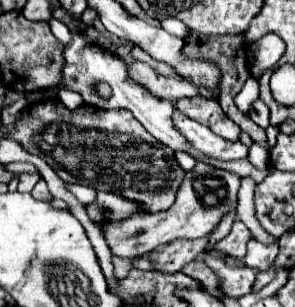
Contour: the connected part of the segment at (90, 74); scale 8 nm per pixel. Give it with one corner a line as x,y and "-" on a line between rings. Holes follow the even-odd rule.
87,26
85,30
77,30
77,32
71,32
73,34
73,40
67,44
65,48
65,66
63,66
63,78
65,78
65,86
69,90
75,90
83,96
85,104
91,104
91,106
99,106
99,108
125,108
129,110
143,126
145,130
155,136
159,142
163,142
165,146
173,148
175,152
187,152
189,156
193,156
195,160
203,162
203,164
209,164
213,168
219,168
219,170
225,170
225,172
231,172
231,174
237,174
239,178
253,178
255,184
261,184
267,176
269,176
269,170
257,170
251,162
241,162
241,160
233,160
233,162
223,162
223,160
215,160
215,158
209,158
205,154
201,154
199,150
195,150
187,138
183,134
179,134
179,130
175,128
173,124
173,112
175,112
175,104
171,100
163,100
163,98
157,98
155,94
151,94
147,88
143,88
139,82
131,80
129,78
129,72
127,72
127,64
125,60
117,54
117,44
113,44
107,36
103,36
101,32
97,32
93,26
-
95,82
107,82
113,90
113,96
111,100
105,100
105,98
99,98
97,94
93,94
93,88
95,88

